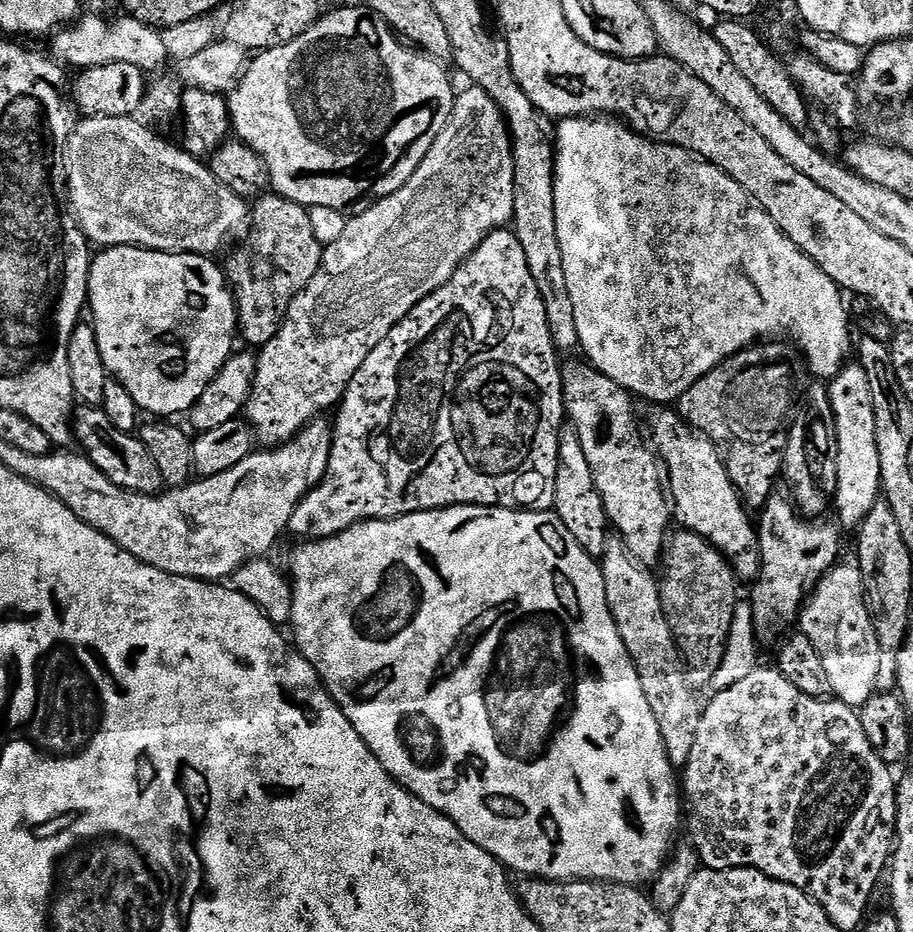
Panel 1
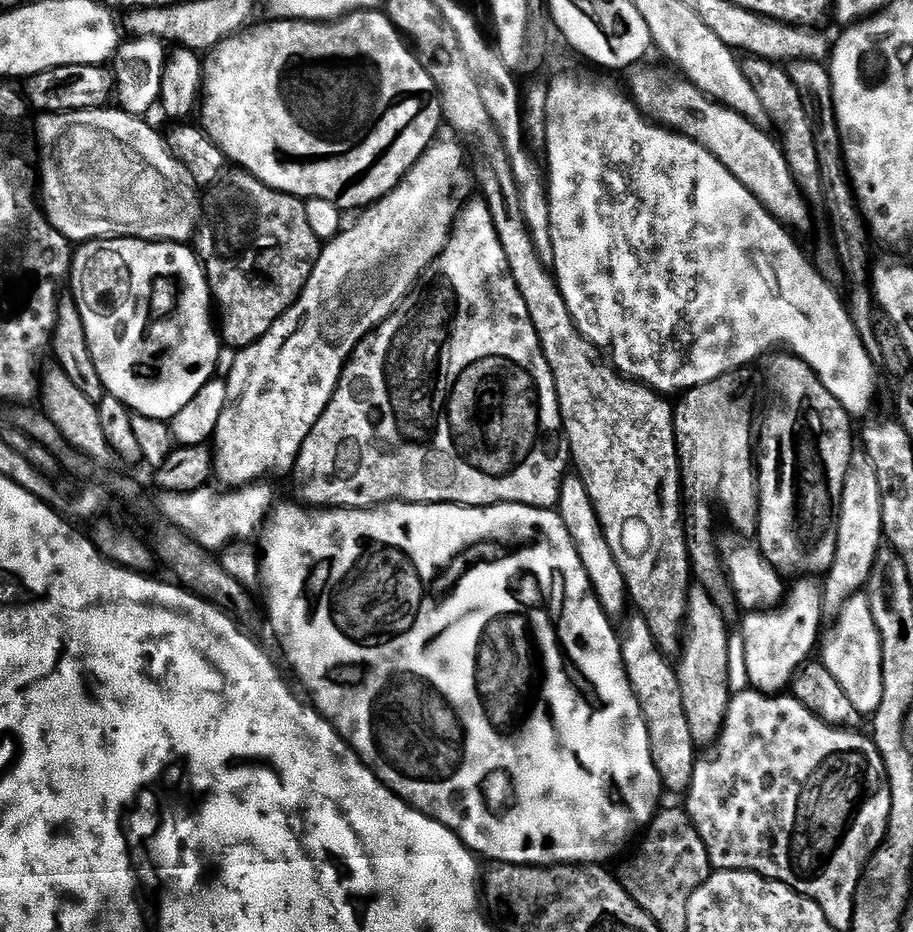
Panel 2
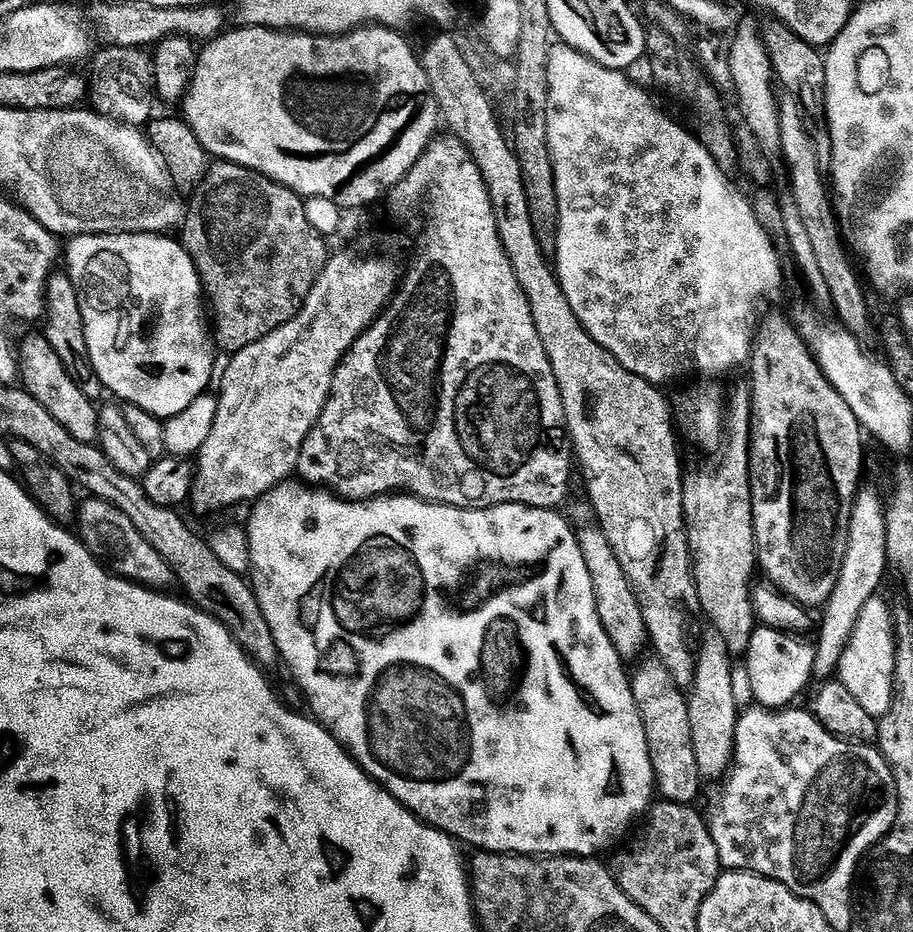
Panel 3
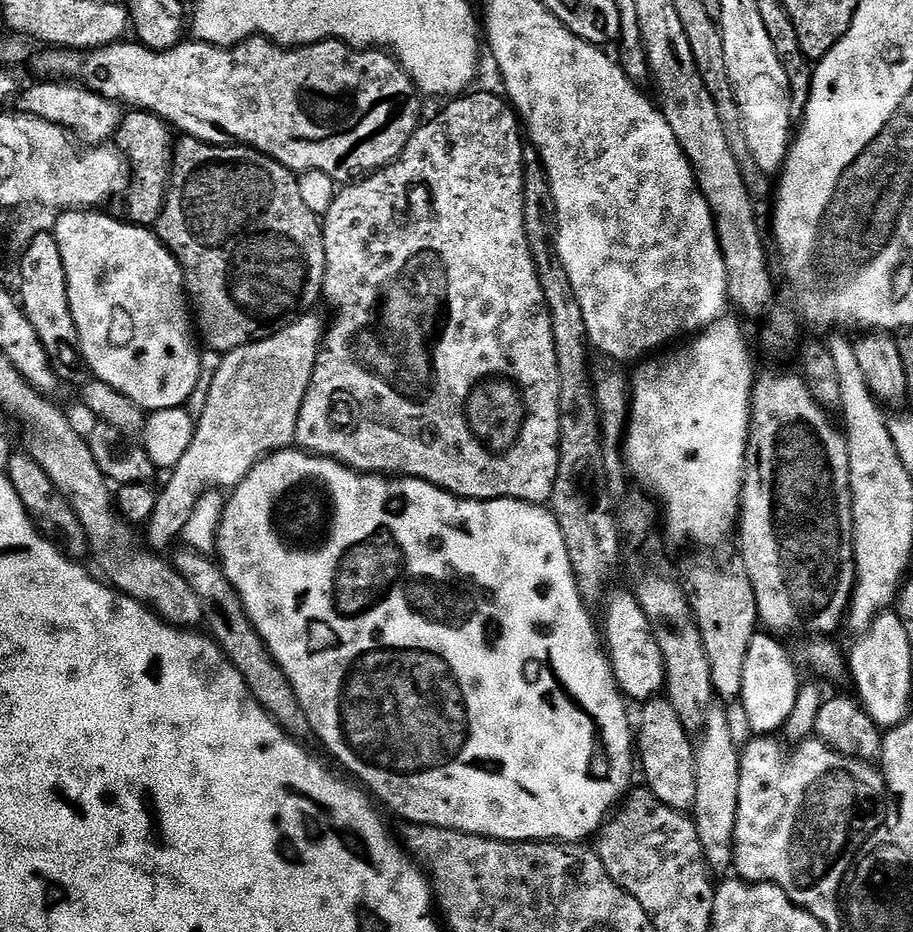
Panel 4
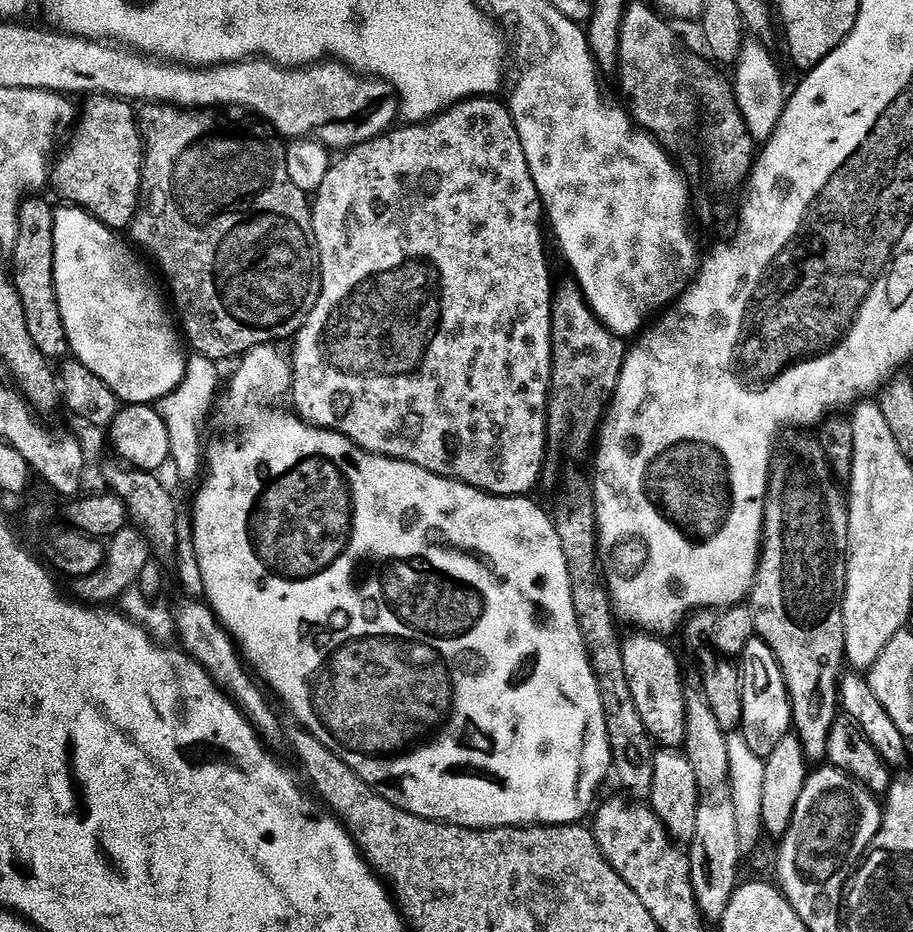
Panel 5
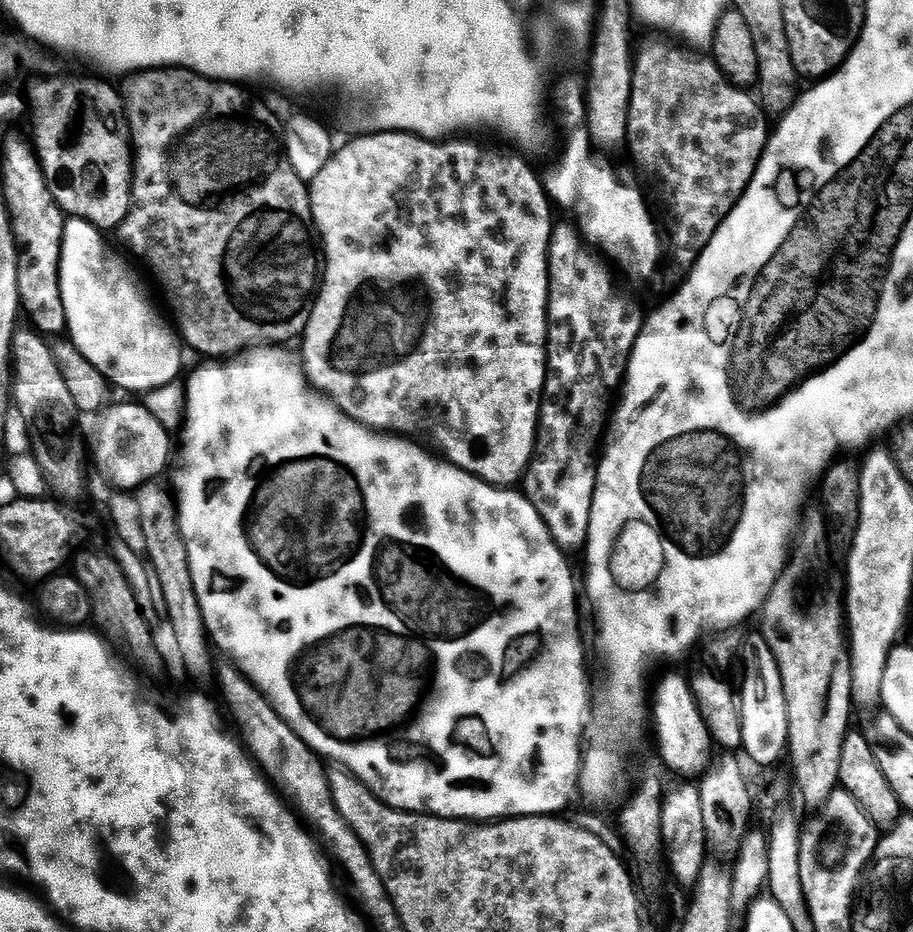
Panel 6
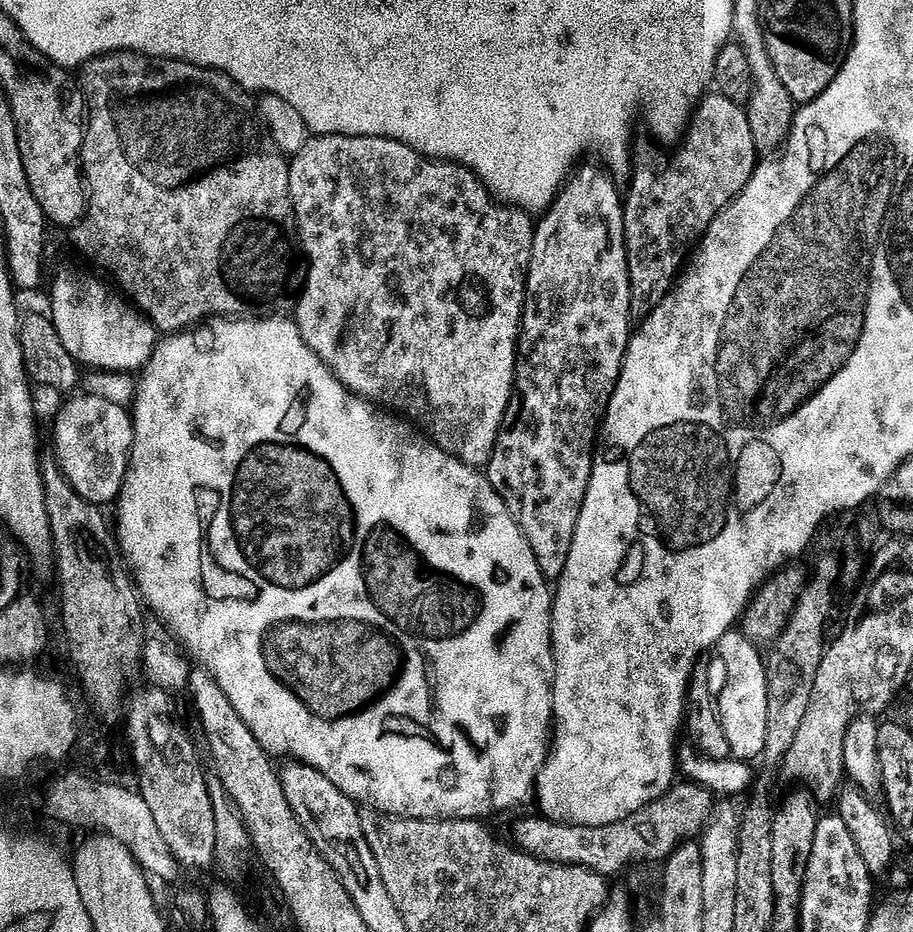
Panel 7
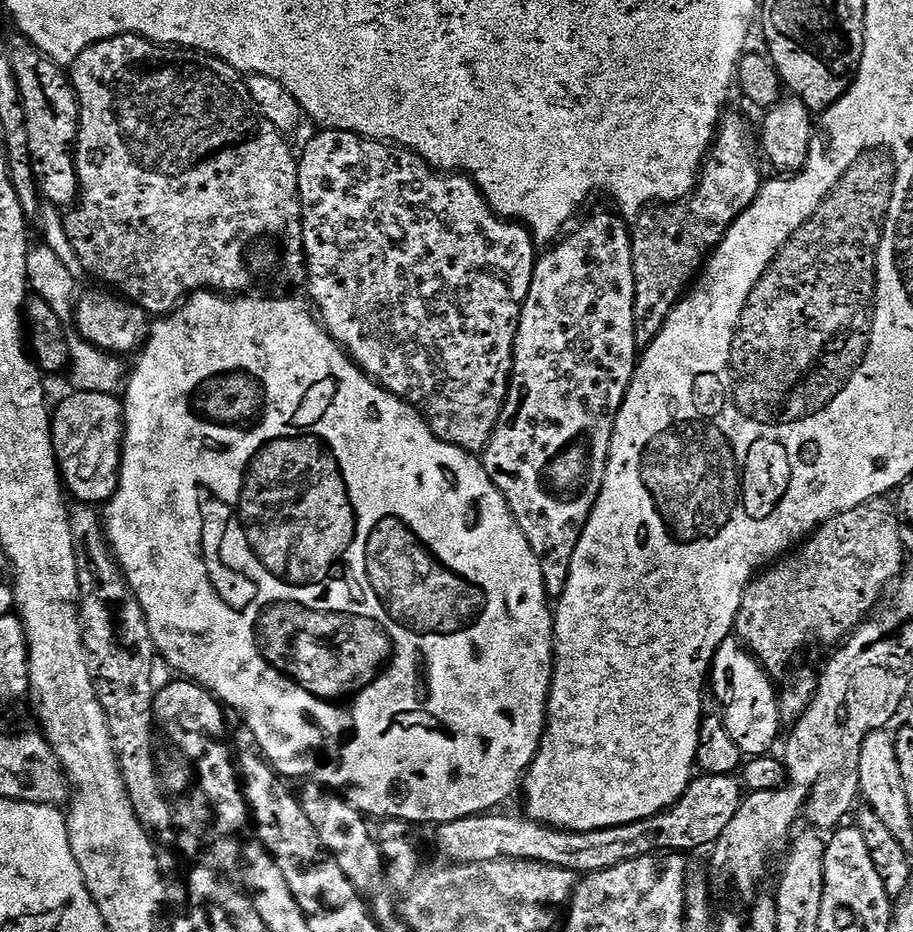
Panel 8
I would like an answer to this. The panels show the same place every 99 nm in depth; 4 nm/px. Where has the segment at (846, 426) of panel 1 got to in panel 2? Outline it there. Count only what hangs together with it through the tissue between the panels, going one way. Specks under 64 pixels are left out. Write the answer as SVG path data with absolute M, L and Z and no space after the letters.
M865 450L853 451L843 486L838 546L835 547L834 562L831 563L822 584L824 609L827 613L837 613L844 602L867 587L872 576L874 558L884 540L881 502L881 484L873 460Z

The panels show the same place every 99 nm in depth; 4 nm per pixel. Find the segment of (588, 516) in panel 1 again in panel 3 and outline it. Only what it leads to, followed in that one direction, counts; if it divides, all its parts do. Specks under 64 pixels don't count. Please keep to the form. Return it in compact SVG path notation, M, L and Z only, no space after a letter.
M580 532L578 539L582 558L586 558L586 570L590 570L590 582L594 586L594 598L598 606L598 618L610 638L614 642L614 650L618 650L621 661L629 662L643 648L649 647L646 622L642 622L642 610L638 610L638 598L626 578L626 570L622 570L622 562L618 562L618 554L614 554L614 546L604 537L603 532Z

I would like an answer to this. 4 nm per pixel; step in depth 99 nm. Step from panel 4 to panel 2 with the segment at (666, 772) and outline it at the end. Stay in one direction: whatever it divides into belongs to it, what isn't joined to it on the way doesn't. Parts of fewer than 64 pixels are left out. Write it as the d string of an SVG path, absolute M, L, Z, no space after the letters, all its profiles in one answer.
M633 614L627 617L628 625L622 628L620 653L624 668L628 671L628 681L640 703L644 720L648 723L648 733L652 742L652 757L660 774L663 787L680 796L687 793L694 778L694 766L698 759L698 746L690 734L686 720L686 709L682 707L682 686L678 686L678 674L673 661L660 651L656 638L643 616Z

